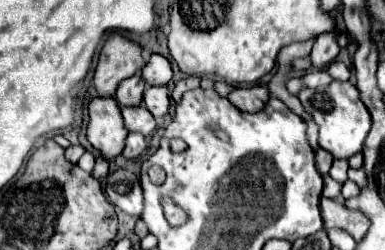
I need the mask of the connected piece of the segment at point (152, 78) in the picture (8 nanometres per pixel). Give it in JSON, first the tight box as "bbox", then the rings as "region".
{"bbox":[140,55,172,85],"region":[[[150,55],[148,63],[142,67],[140,73],[148,85],[166,85],[172,79],[170,61],[162,55]]]}

